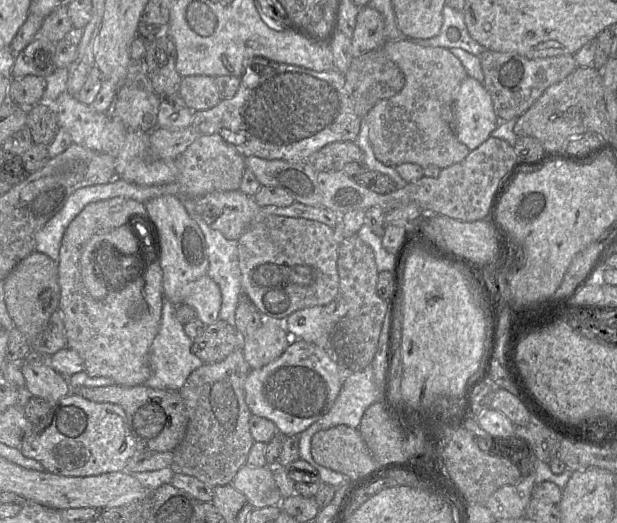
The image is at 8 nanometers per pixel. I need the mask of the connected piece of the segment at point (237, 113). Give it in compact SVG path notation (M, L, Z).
M254 57L240 76L237 92L230 98L221 99L210 109L194 111L192 125L200 134L218 134L243 157L256 156L299 163L308 162L330 143L356 142L361 119L348 94L345 75L338 70L314 71L264 57Z

